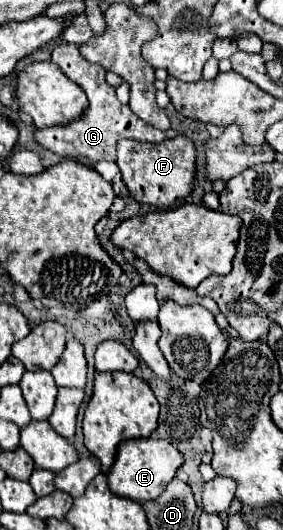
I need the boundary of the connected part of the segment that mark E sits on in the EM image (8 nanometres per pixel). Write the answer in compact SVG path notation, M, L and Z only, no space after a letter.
M145 437L145 439L127 439L119 443L115 461L111 469L107 471L109 487L115 495L127 497L139 503L145 503L149 499L157 499L165 485L175 477L177 467L183 463L183 455L167 441Z

